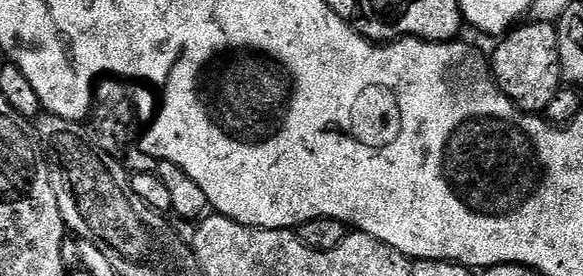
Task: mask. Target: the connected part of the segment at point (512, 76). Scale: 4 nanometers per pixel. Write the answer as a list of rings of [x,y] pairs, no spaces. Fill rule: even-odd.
[[[541,20],[521,23],[507,33],[497,44],[500,45],[493,50],[492,56],[490,52],[490,67],[500,91],[506,98],[514,101],[523,112],[542,114],[546,110],[546,106],[550,106],[554,94],[558,94],[558,90],[562,87],[562,66],[558,54],[556,24],[547,24]]]

